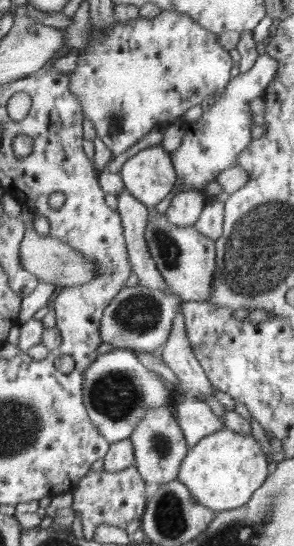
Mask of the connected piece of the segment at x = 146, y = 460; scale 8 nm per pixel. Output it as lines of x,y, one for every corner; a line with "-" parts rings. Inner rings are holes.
169,407
150,409
130,438
135,444
136,466
152,489
178,479
181,464
190,452
190,447
178,419

